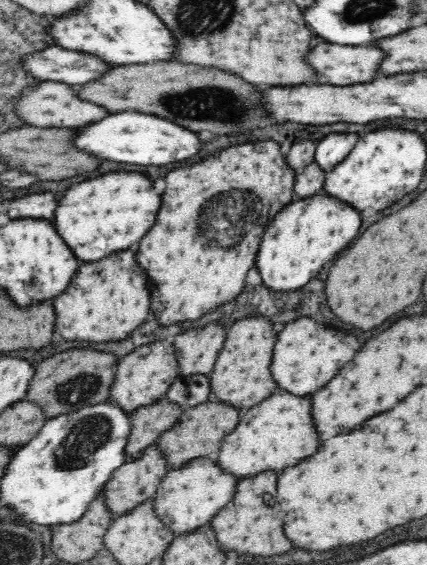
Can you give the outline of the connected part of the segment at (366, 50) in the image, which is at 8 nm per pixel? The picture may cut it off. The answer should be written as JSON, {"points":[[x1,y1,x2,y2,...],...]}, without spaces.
{"points":[[320,41,306,52,306,62,318,74,316,84,348,86,376,78,382,51,372,44,352,46]]}

